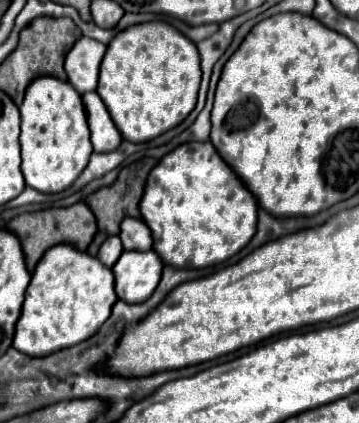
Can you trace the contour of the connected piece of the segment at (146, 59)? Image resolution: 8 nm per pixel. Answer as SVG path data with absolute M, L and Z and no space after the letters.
M151 21L133 25L115 35L101 63L97 93L103 97L123 139L145 143L185 121L197 103L199 83L201 69L195 43L175 27L163 21Z

